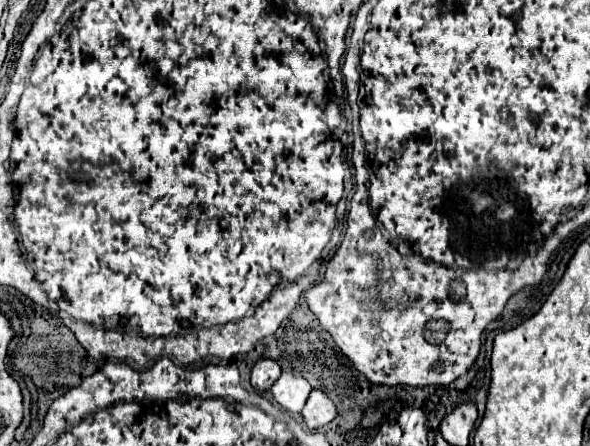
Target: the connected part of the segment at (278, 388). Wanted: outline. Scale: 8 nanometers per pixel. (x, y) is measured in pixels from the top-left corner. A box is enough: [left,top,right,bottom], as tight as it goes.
[270,373,312,415]

